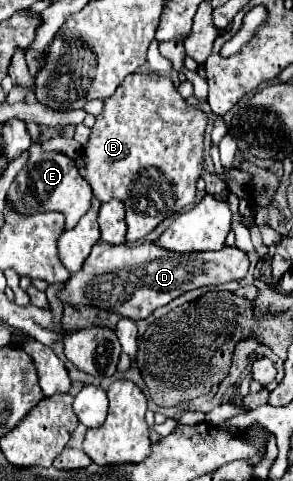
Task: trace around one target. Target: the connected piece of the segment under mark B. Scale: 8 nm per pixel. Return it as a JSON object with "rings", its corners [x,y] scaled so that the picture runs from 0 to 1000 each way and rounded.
{"rings":[[[539,152],[437,156],[396,185],[396,193],[355,210],[355,227],[341,239],[328,239],[328,256],[314,264],[300,297],[273,314],[287,347],[266,347],[266,360],[307,380],[314,401],[341,422],[362,422],[375,414],[410,414],[423,422],[437,505],[491,497],[539,464],[628,439],[642,426],[662,422],[669,376],[683,372],[696,347],[689,310],[703,256],[710,239],[655,222],[608,198],[580,156]]]}

